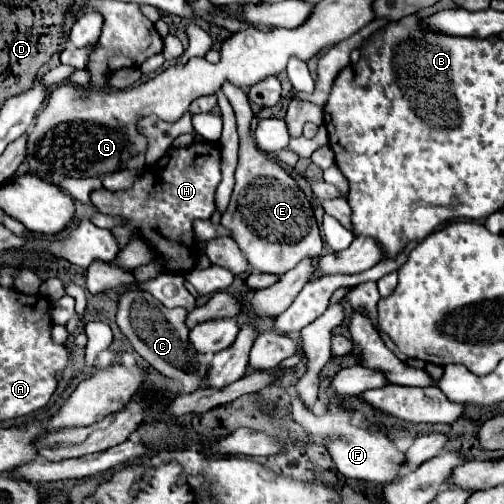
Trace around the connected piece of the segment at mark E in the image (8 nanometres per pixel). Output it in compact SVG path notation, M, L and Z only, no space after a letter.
M224 84L222 92L234 108L240 136L240 154L234 174L236 184L230 204L222 214L222 226L232 232L232 238L246 256L250 268L264 274L282 276L304 258L316 260L320 256L322 238L318 232L318 224L314 220L310 202L290 178L290 174L278 162L272 162L264 152L256 148L254 138L250 134L254 112L244 90L232 84Z

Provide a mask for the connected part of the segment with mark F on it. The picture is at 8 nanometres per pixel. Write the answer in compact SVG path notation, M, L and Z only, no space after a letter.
M298 400L294 402L294 420L312 436L316 438L330 454L336 470L346 476L346 478L354 478L354 480L374 480L374 482L392 482L400 476L398 468L404 460L404 454L398 452L390 438L386 434L380 432L368 432L364 428L356 428L350 418L352 414L344 408L336 408L336 410L328 410L324 416L314 416L312 412L304 412L302 404Z

